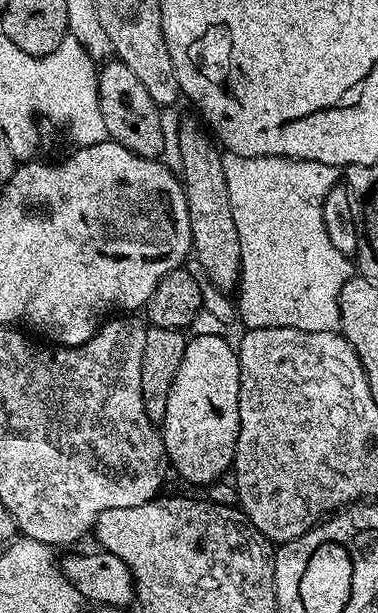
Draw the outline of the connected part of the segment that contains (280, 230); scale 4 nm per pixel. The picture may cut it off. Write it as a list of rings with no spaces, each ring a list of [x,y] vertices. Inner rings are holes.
[[[224,156],[224,177],[226,178],[226,190],[230,194],[230,210],[234,214],[234,226],[238,226],[238,238],[242,246],[242,266],[240,267],[240,283],[236,304],[240,307],[240,320],[245,329],[249,328],[293,328],[294,330],[306,330],[307,332],[335,332],[340,328],[340,295],[342,286],[352,279],[354,264],[347,260],[336,249],[332,236],[328,233],[328,224],[324,221],[324,199],[332,192],[332,187],[342,180],[341,169],[323,164],[322,162],[310,162],[309,160],[295,160],[285,156]]]

